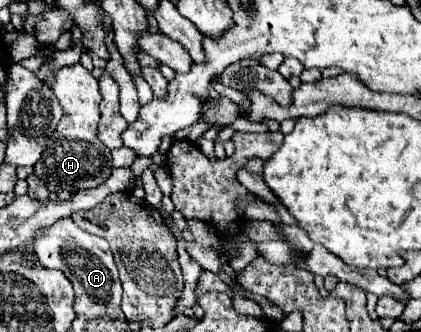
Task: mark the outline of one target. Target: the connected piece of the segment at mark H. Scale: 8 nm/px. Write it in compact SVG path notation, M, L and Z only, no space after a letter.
M81 64L63 66L55 74L55 84L51 88L59 98L59 104L63 106L67 118L61 118L55 134L51 134L51 138L47 140L47 148L35 164L33 174L45 182L49 192L57 194L61 200L69 200L75 192L95 188L111 176L111 152L107 146L103 146L103 142L97 136L101 120L101 94L93 74Z

